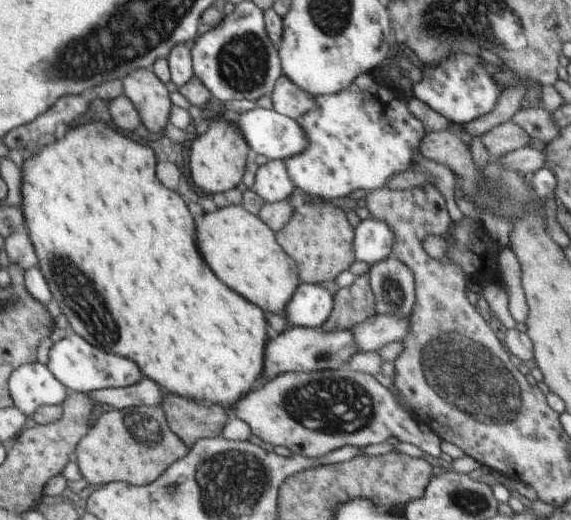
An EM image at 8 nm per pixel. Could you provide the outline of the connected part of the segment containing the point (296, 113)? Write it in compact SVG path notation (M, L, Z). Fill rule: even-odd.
M283 76L278 78L270 95L273 109L295 120L317 107L314 96L302 91Z

